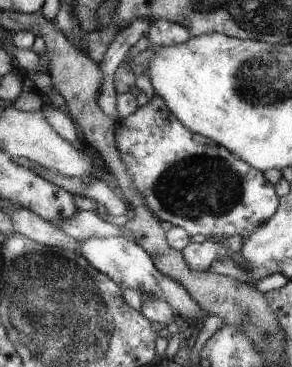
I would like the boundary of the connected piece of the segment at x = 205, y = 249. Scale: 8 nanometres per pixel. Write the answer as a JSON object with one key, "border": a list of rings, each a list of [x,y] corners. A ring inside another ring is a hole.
{"border":[[[212,239],[203,243],[189,243],[181,252],[186,259],[187,266],[197,272],[209,272],[215,259],[230,258],[229,248],[221,243],[214,243]]]}

